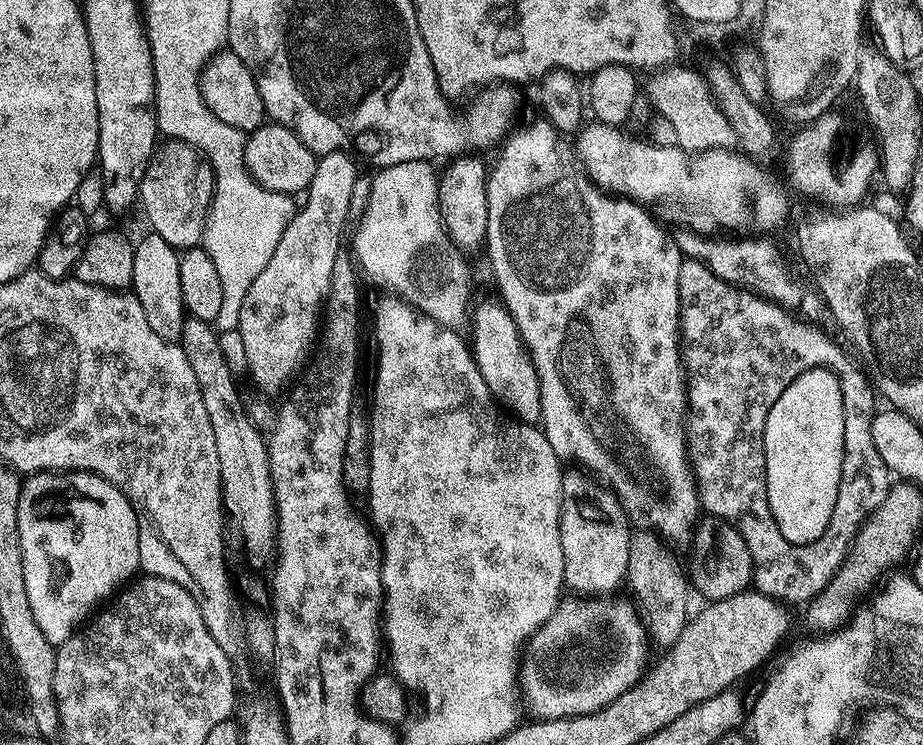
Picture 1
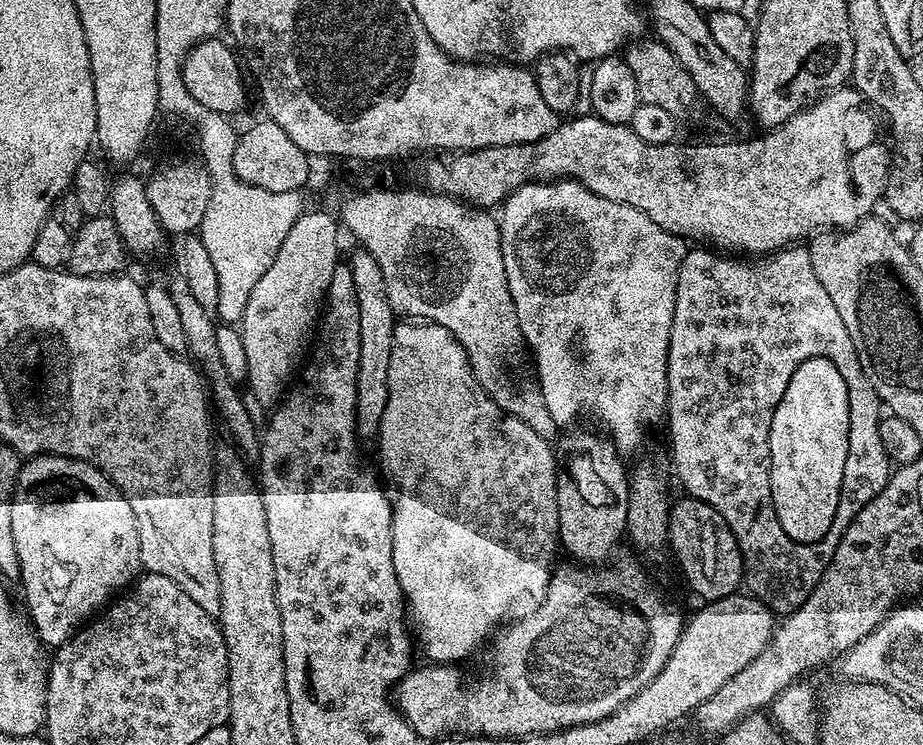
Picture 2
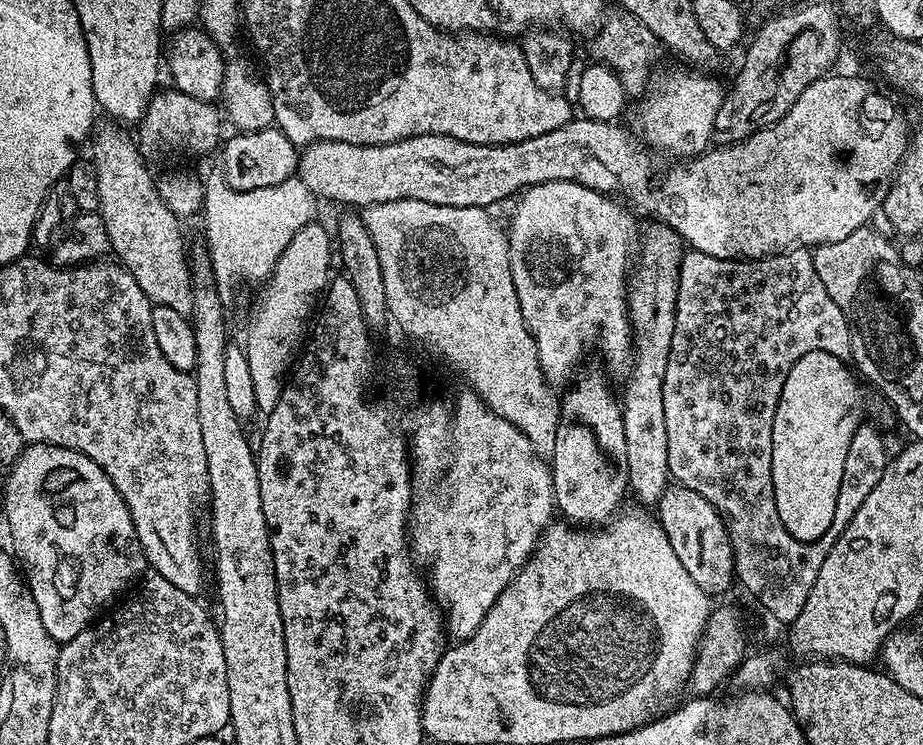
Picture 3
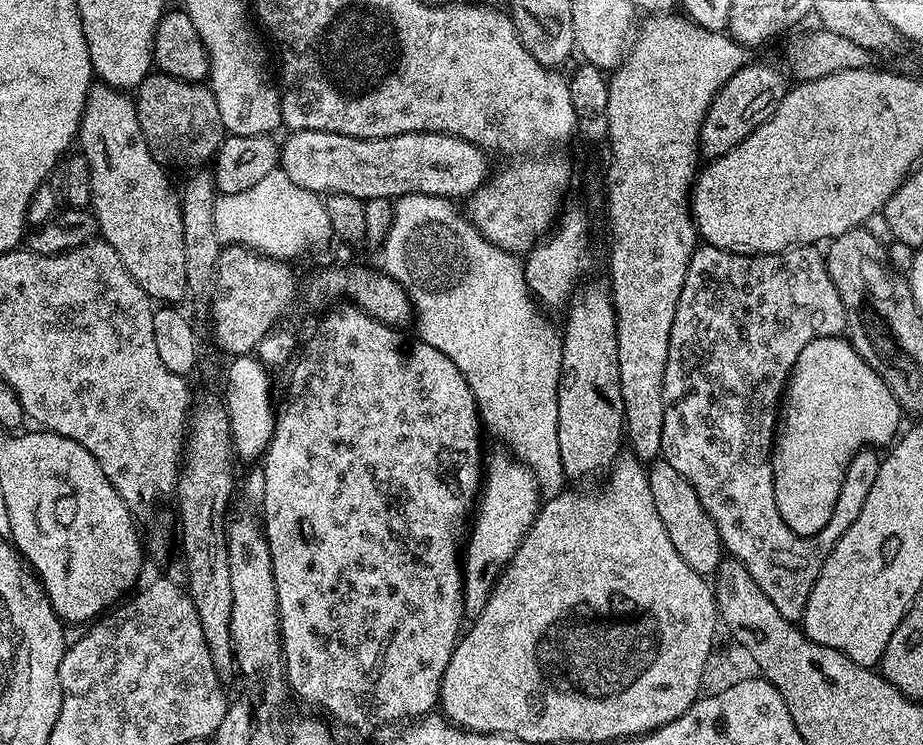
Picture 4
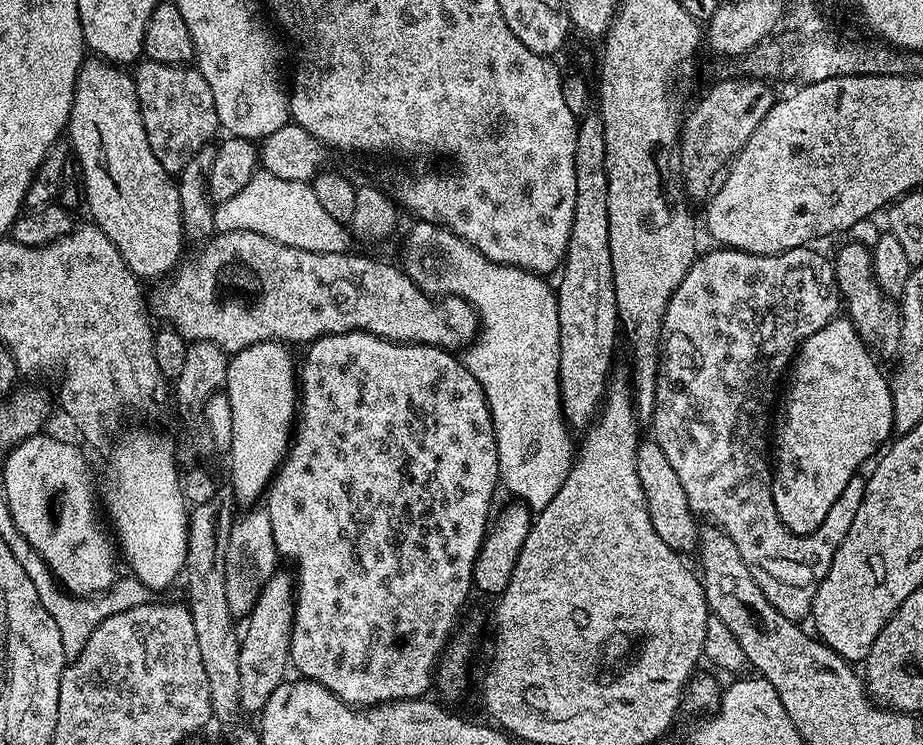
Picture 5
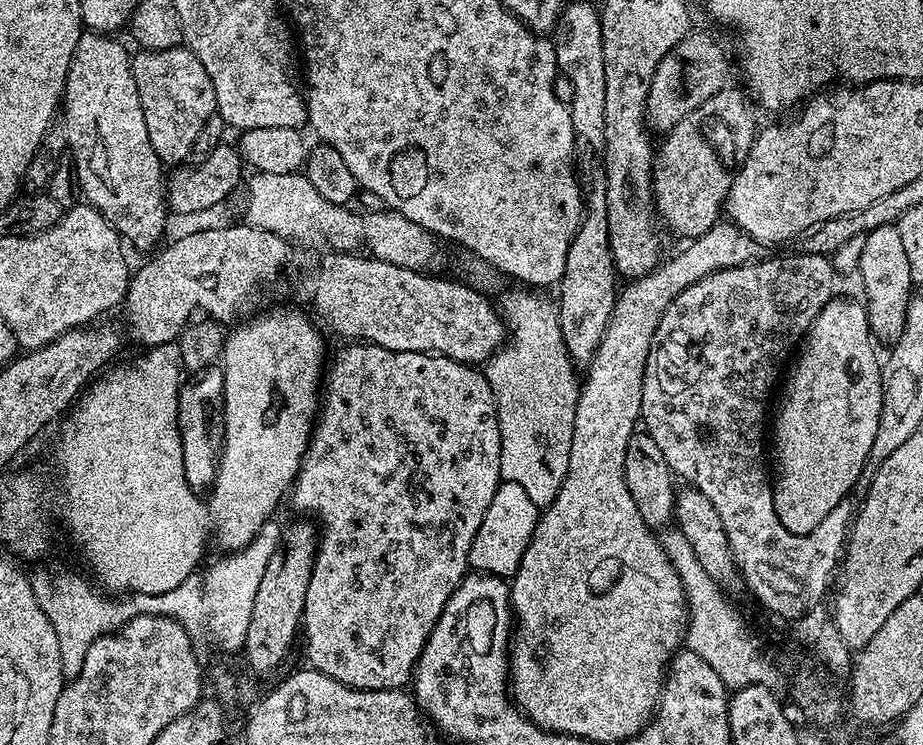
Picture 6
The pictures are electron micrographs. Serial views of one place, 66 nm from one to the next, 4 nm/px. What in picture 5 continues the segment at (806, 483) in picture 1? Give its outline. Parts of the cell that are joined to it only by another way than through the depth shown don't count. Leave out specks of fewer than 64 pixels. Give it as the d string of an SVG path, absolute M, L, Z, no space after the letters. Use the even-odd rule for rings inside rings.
M837 318L831 320L826 326L822 326L822 330L810 334L810 338L806 338L803 344L801 344L799 352L796 353L790 365L790 375L787 377L787 380L789 379L788 393L784 396L784 417L780 420L780 429L778 429L777 432L775 429L774 432L772 501L776 507L778 518L782 524L788 527L788 531L791 532L793 536L811 536L814 530L818 530L818 526L822 526L822 522L826 522L826 514L830 514L830 506L834 506L834 502L838 502L842 490L846 490L846 482L850 482L850 478L861 471L860 467L863 466L864 460L870 459L869 461L871 461L873 457L877 455L876 447L884 443L884 445L887 445L890 437L893 435L892 390L890 380L886 372L884 376L883 370L876 365L875 358L877 359L870 351L868 345L864 343L864 339L858 334L858 330L853 326L851 320L847 318Z

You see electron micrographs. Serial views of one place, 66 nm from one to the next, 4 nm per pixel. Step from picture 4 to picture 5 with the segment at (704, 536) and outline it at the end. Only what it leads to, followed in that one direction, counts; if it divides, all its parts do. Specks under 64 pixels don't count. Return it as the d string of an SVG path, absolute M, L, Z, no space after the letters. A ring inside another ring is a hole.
M641 439L637 443L636 469L638 470L638 482L642 482L642 494L646 498L648 513L650 518L656 522L658 538L662 538L662 542L666 542L666 546L670 546L675 552L681 554L695 553L698 548L698 523L696 524L697 517L691 506L688 505L686 490L682 490L682 482L678 482L678 474L674 474L674 466L670 466L670 458L666 458L666 454L662 454L662 446L658 446L655 439L647 439Z

